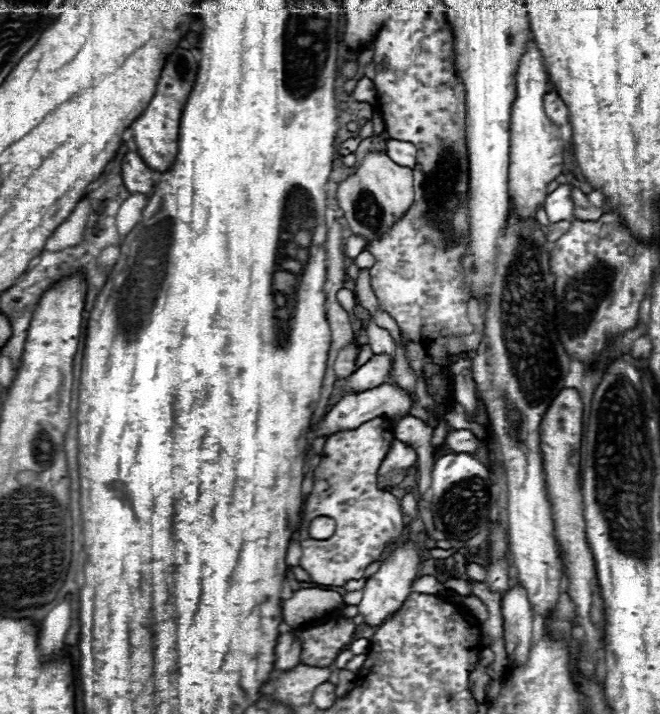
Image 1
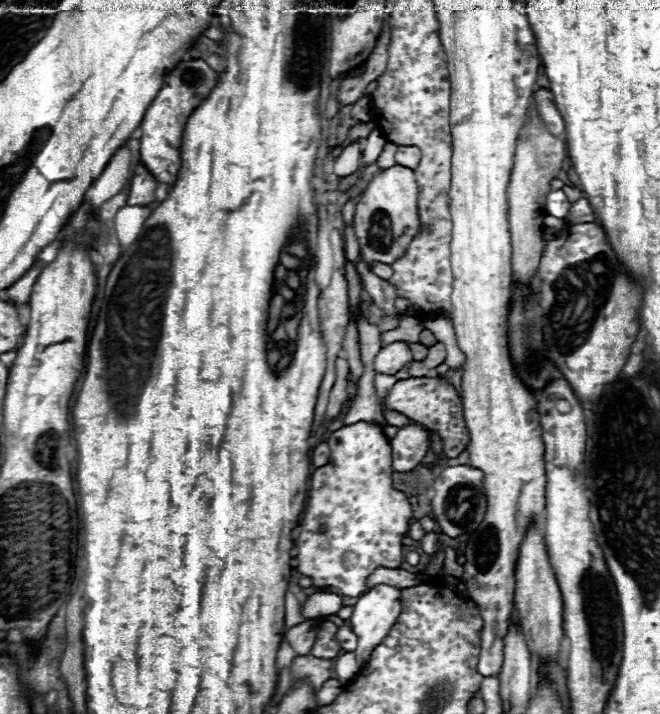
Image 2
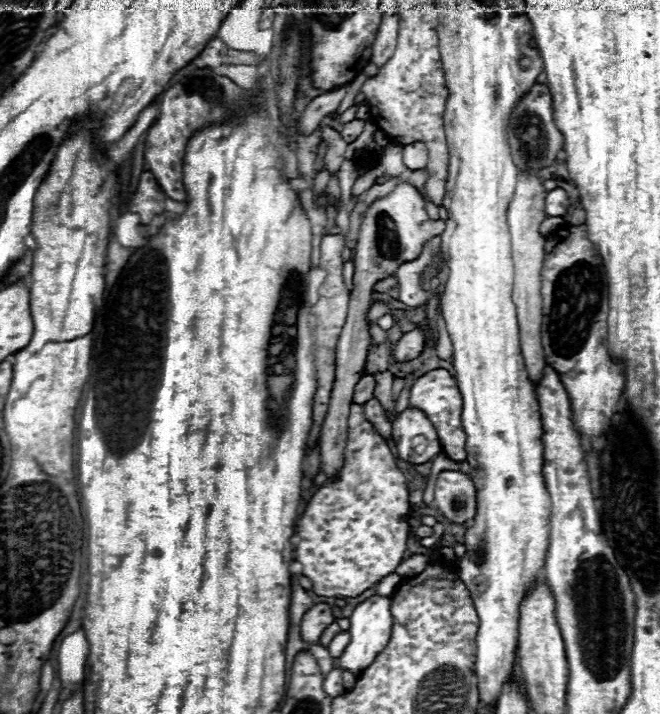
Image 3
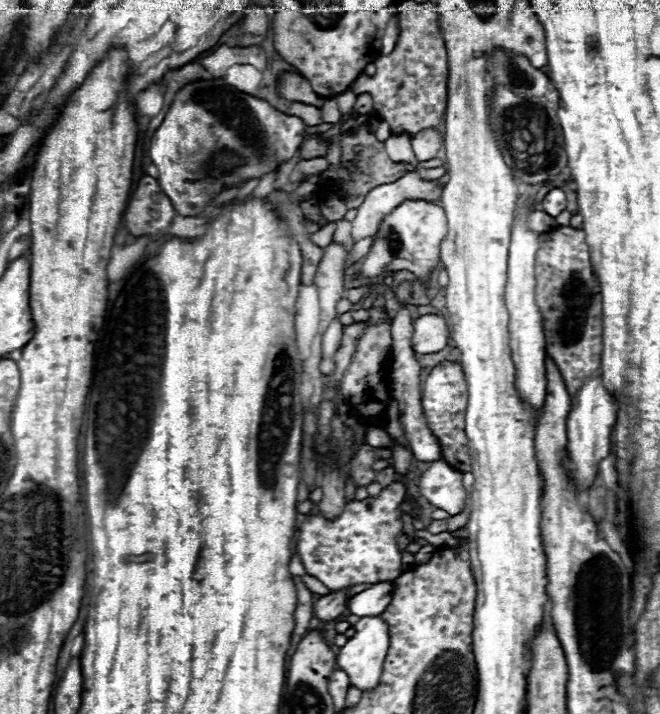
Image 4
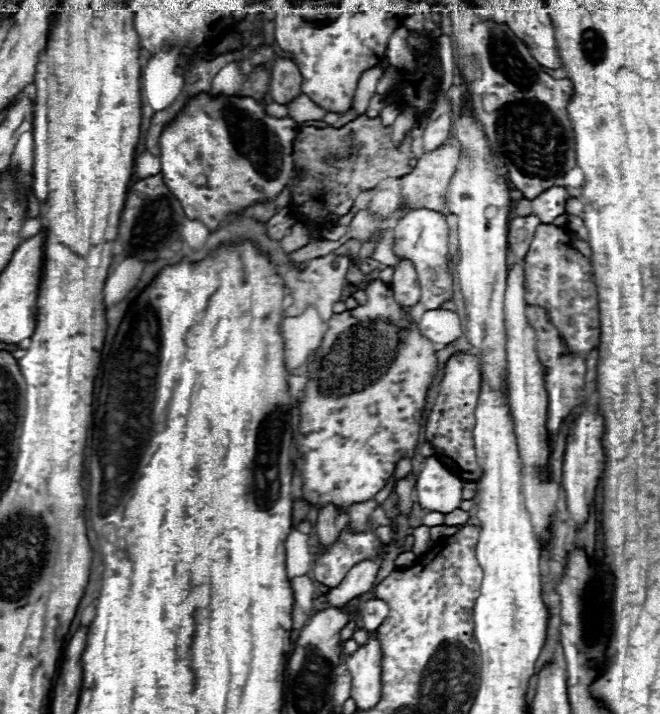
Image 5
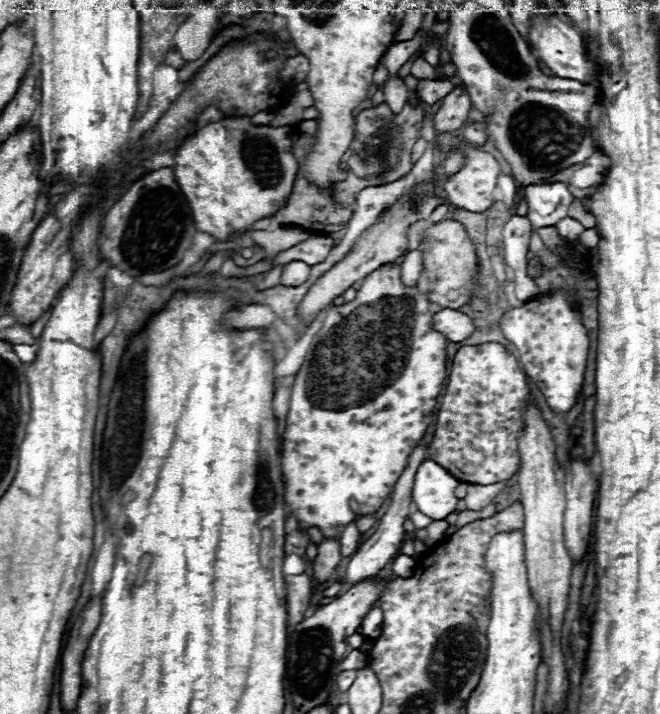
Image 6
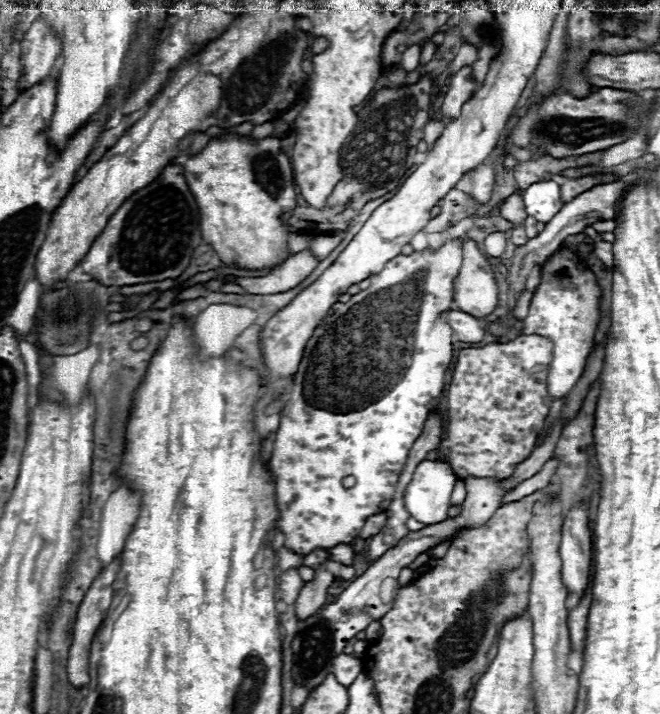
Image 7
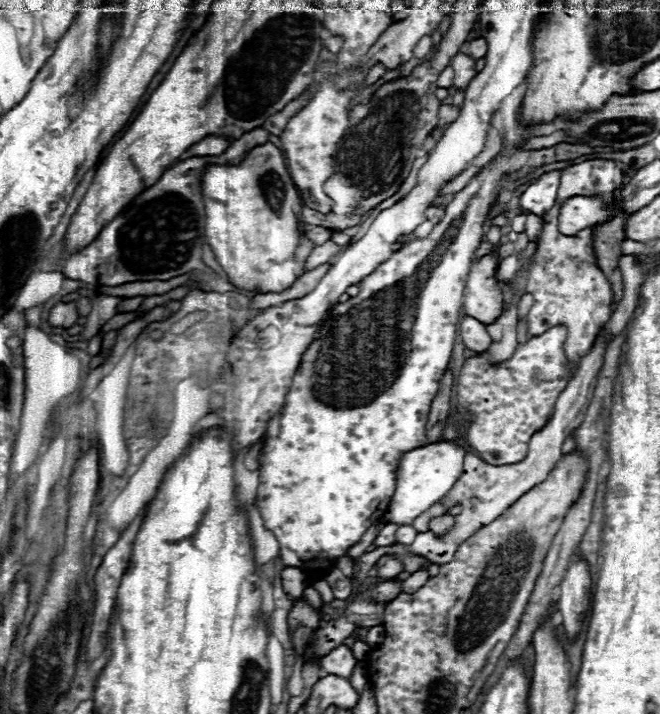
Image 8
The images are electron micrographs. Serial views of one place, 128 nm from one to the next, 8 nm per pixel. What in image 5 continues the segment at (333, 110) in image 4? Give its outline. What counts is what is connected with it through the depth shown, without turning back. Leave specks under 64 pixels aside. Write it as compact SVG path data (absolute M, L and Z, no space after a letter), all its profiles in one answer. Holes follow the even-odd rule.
M300 94L298 98L290 100L286 106L288 106L288 116L296 122L322 120L322 116L326 114L326 110L322 110L320 106L314 106L314 102L310 102L310 98L306 94Z

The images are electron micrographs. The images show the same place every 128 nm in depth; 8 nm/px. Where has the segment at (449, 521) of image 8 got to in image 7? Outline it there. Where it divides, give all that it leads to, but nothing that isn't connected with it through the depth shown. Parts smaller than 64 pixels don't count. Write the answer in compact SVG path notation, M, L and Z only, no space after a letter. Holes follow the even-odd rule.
M422 460L404 490L404 508L412 518L430 526L444 522L450 508L450 492L458 476L446 460Z

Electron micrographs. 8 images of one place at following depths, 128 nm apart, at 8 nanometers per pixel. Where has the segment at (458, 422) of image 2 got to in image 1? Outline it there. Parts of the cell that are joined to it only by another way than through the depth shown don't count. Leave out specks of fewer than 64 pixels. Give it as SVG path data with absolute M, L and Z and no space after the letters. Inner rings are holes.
M382 384L382 386L378 386L378 388L374 388L374 390L364 390L364 392L350 392L350 394L346 394L328 414L326 414L326 418L322 420L322 424L314 430L314 436L320 436L320 434L334 434L334 432L338 432L338 430L354 430L354 428L358 428L362 422L368 422L368 420L372 420L372 418L378 418L378 416L388 416L388 418L392 418L392 416L396 416L396 414L400 414L400 416L406 416L406 414L410 414L410 406L412 406L412 398L410 398L410 394L404 390L404 388L396 388L396 386L392 386L392 384Z

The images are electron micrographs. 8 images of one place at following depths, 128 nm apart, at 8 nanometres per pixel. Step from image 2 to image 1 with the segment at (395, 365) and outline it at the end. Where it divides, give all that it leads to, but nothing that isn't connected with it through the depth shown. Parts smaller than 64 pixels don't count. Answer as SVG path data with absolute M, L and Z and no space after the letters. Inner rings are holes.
M376 354L372 360L368 360L364 366L360 366L350 378L348 378L348 384L346 384L346 392L348 390L370 390L370 388L376 388L380 384L386 382L388 378L388 372L392 368L392 360L390 356L386 354Z

